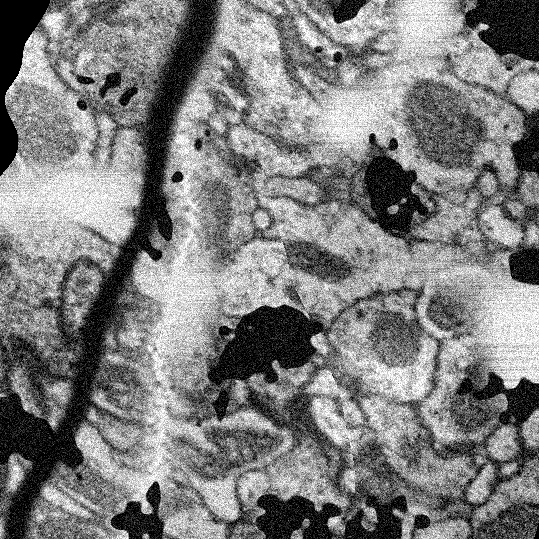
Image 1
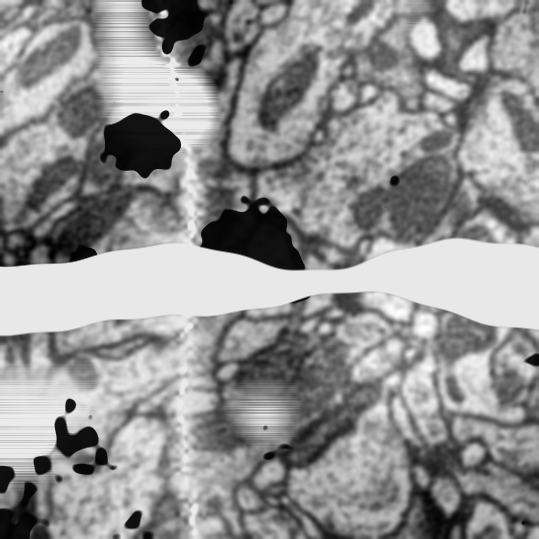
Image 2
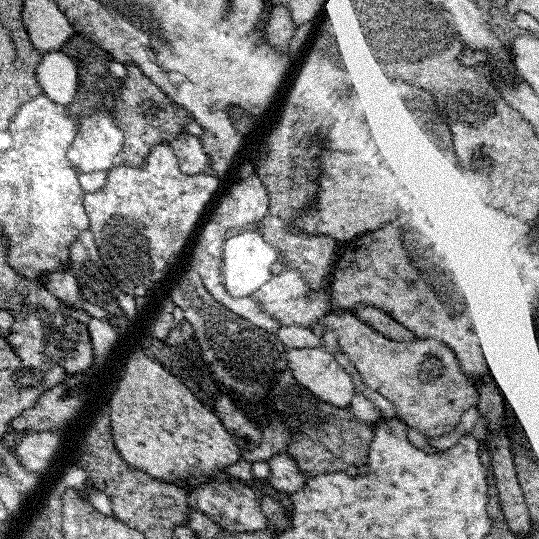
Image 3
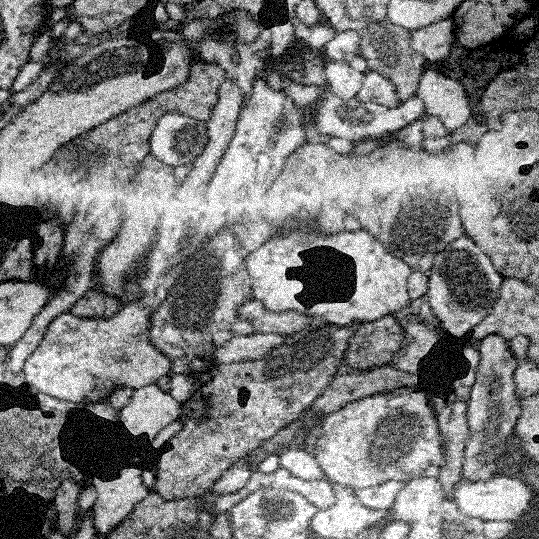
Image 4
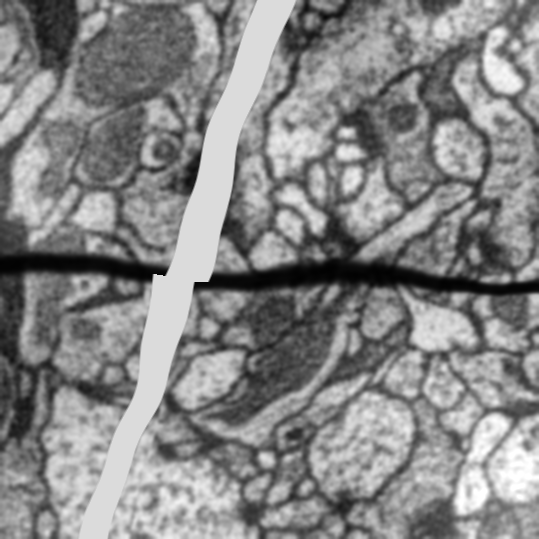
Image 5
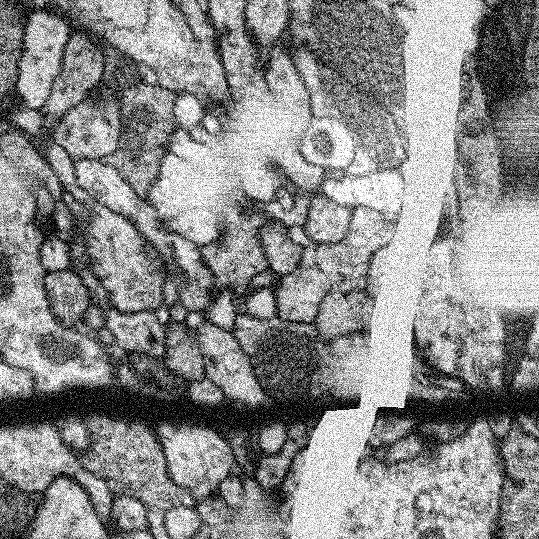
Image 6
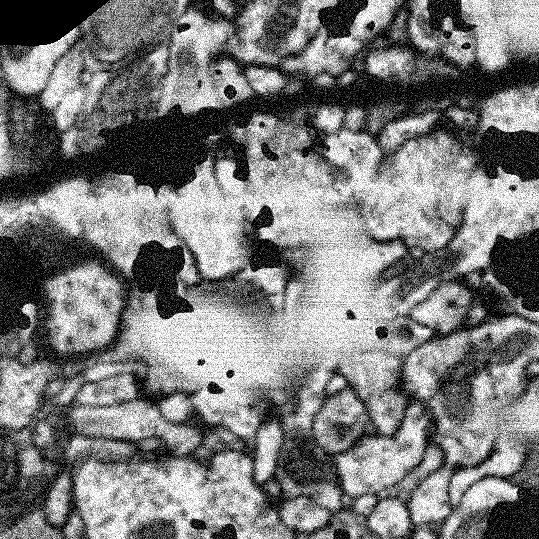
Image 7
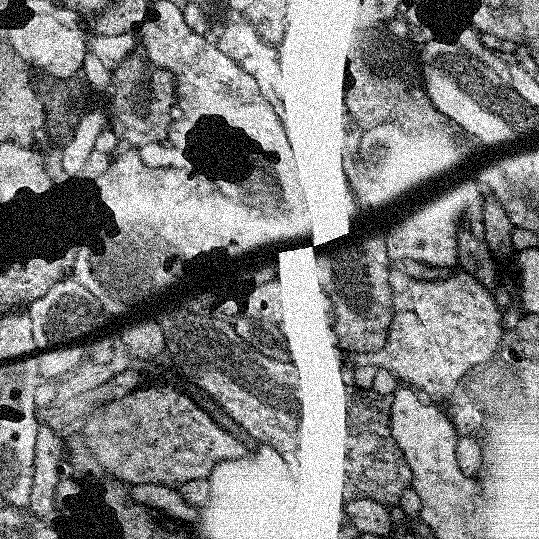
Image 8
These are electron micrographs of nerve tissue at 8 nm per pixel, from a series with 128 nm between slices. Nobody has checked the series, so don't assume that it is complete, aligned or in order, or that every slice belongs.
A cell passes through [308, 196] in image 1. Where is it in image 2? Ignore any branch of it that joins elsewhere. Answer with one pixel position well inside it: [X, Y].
[243, 340]

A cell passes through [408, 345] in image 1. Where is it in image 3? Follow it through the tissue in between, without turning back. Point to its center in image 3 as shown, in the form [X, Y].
[167, 217]

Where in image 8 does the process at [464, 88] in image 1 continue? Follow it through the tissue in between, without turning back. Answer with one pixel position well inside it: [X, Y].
[154, 436]

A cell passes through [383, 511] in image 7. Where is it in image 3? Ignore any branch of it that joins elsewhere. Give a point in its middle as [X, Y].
[185, 537]

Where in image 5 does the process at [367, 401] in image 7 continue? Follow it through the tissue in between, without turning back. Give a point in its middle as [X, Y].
[424, 486]

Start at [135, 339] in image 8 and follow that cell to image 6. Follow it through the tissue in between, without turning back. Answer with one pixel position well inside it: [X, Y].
[183, 355]

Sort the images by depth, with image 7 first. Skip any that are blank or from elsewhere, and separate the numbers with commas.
7, 6, 5, 3, 2, 8, 4, 1

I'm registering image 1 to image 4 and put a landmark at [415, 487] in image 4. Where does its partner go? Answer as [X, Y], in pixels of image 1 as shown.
[472, 82]

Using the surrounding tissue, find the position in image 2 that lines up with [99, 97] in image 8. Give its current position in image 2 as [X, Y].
[428, 49]

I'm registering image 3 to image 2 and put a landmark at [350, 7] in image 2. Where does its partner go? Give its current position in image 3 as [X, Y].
[194, 58]

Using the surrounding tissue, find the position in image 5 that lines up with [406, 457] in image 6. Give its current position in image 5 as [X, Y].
[164, 453]

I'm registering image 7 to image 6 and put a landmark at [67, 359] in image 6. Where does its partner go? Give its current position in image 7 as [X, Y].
[458, 263]

